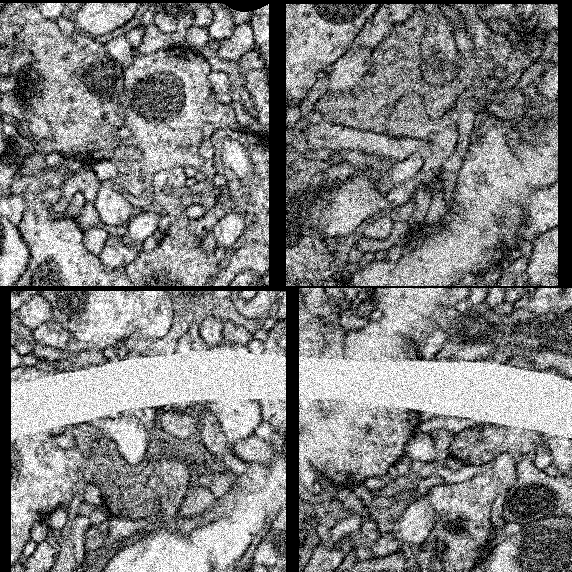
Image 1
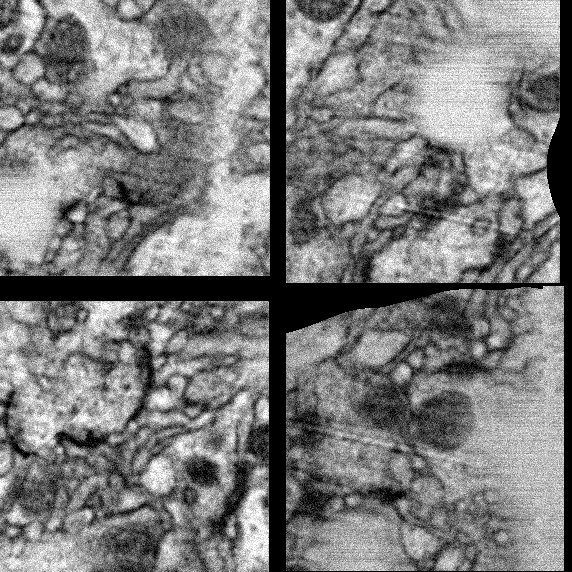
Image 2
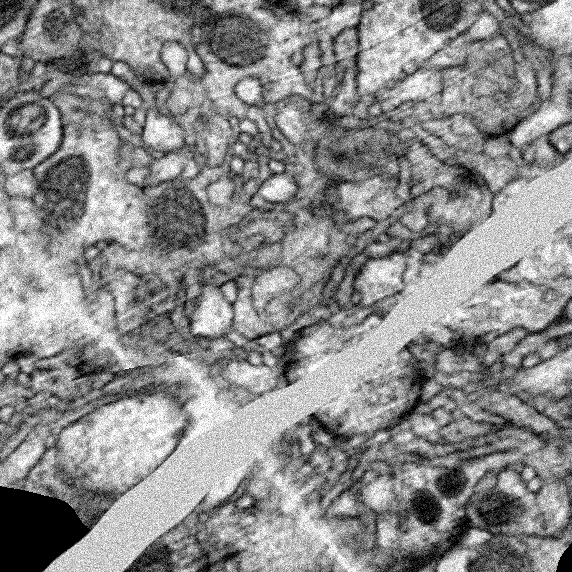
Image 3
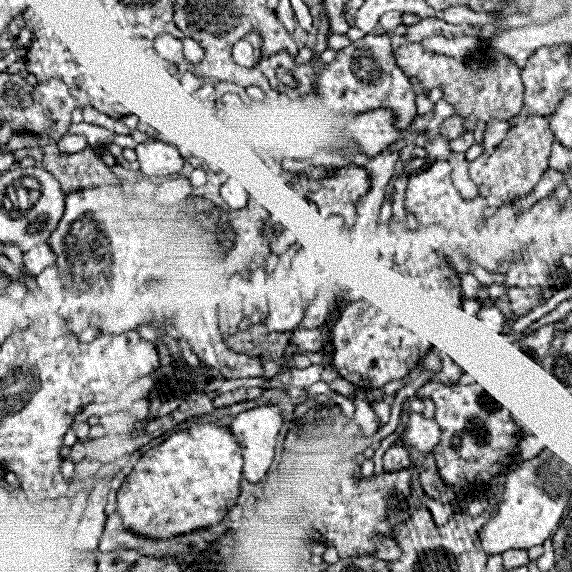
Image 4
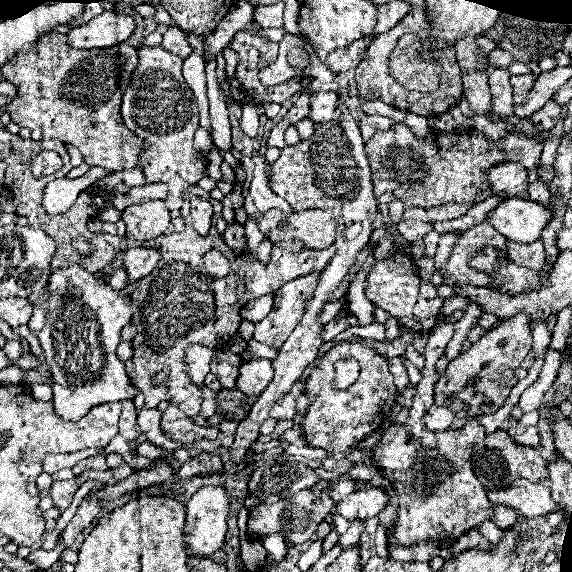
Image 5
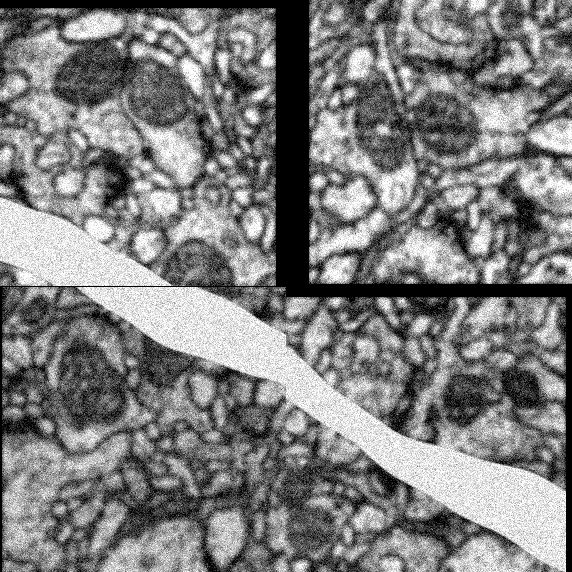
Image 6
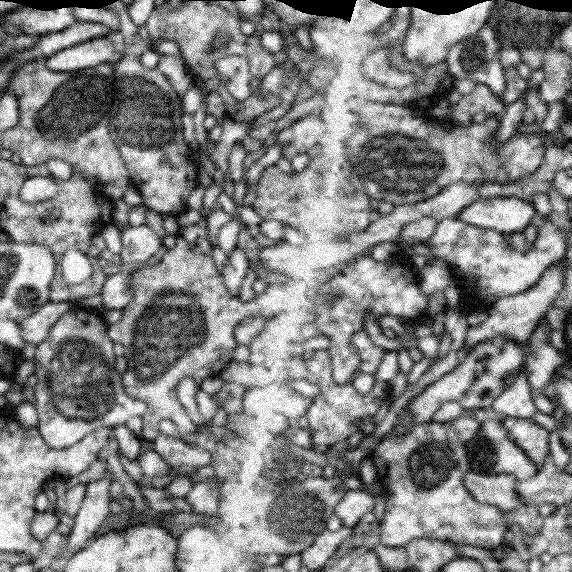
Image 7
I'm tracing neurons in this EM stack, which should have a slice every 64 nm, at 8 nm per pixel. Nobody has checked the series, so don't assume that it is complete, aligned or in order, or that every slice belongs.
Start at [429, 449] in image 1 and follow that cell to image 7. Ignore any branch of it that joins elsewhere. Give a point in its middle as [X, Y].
[450, 410]

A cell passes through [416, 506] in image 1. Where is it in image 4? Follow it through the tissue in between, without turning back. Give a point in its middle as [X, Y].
[423, 435]

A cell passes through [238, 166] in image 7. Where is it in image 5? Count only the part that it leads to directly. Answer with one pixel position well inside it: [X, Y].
[250, 121]

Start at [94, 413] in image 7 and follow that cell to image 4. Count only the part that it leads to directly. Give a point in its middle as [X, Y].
[102, 256]

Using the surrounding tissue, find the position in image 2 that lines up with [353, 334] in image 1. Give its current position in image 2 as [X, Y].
[62, 336]

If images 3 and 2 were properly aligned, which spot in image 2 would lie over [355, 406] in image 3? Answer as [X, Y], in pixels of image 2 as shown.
[96, 410]

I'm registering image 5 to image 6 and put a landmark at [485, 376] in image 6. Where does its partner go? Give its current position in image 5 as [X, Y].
[448, 448]

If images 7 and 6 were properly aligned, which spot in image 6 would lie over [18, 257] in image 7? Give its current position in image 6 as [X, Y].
[12, 277]

